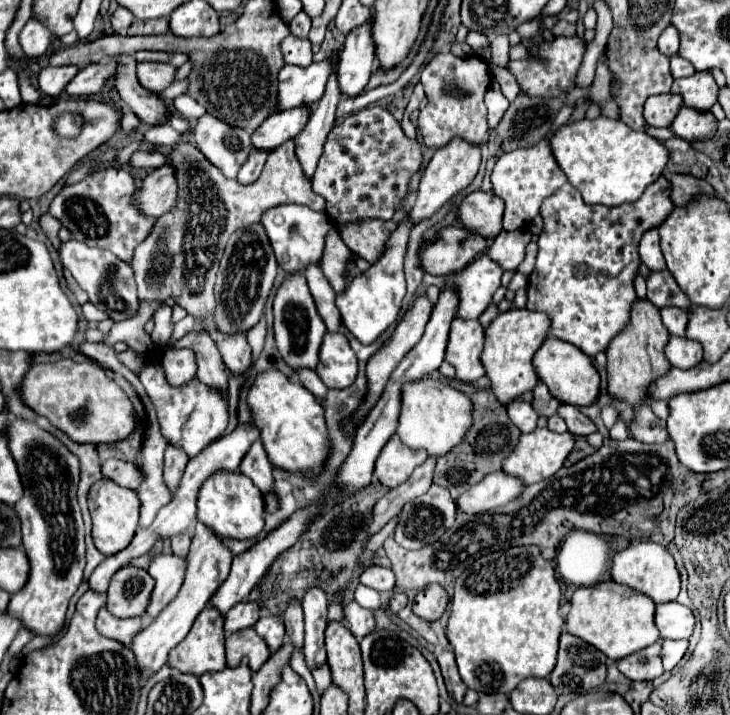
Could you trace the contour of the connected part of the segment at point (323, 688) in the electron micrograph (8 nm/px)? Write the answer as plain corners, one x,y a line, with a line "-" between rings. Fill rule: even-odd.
324,665
324,667
318,667
318,669
314,669
314,681
316,681
316,689
318,689
318,693
320,693
320,697
328,691
328,687
332,685
332,677
330,677
330,669
328,669
328,665

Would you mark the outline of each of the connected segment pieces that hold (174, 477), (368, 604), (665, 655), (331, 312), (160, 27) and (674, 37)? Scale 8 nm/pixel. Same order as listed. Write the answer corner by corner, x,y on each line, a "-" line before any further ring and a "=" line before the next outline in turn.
170,445
166,447
166,455
164,455
164,483
168,487
168,491
174,495
178,485
180,485
180,479
182,479
182,473
186,469
186,463
188,463
188,457
184,453
178,453
178,449
170,449
=
358,585
356,589
356,603
364,609
370,609
370,611
378,611
382,607
382,597
378,591
374,589
368,589
366,585
=
660,639
660,645
662,645
660,657
662,657
662,663
664,663
664,671
672,671
678,665
678,661
682,659
682,655
686,653
688,641
686,639
680,639
680,641
=
306,269
306,279
308,279
308,287
310,293
314,297
316,309
326,325
326,329
330,333
338,333
342,331
342,319
340,319
340,311
336,307
336,295
330,287
330,283
326,281
322,269
=
152,19
152,21
134,21
128,27
128,35
162,35
168,31
168,19
=
666,27
664,29
664,33
660,35
660,39
658,39
658,49
664,53
664,55
672,55
674,51
678,51
678,47
680,47
680,35
678,35
678,31
676,31
676,27

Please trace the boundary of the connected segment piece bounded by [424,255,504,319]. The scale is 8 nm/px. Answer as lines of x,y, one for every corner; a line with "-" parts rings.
482,255
474,259
462,273
458,275
446,275
446,277
434,277
434,275
424,275
426,285
438,285
440,289
452,287
456,289
460,297
460,307
458,307
458,317
462,319
478,319
486,307
492,303
492,295
500,287
504,269
492,261
488,255

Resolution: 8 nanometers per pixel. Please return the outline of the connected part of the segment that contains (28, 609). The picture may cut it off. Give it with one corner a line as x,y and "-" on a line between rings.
12,419
8,425
8,447
24,483
24,497
14,505
14,511
22,517
22,543
30,559
30,581
22,593
12,595
6,613
20,619
26,631
52,637
64,627
70,597
82,581
86,563
84,523
76,501
78,459
50,433
22,419

